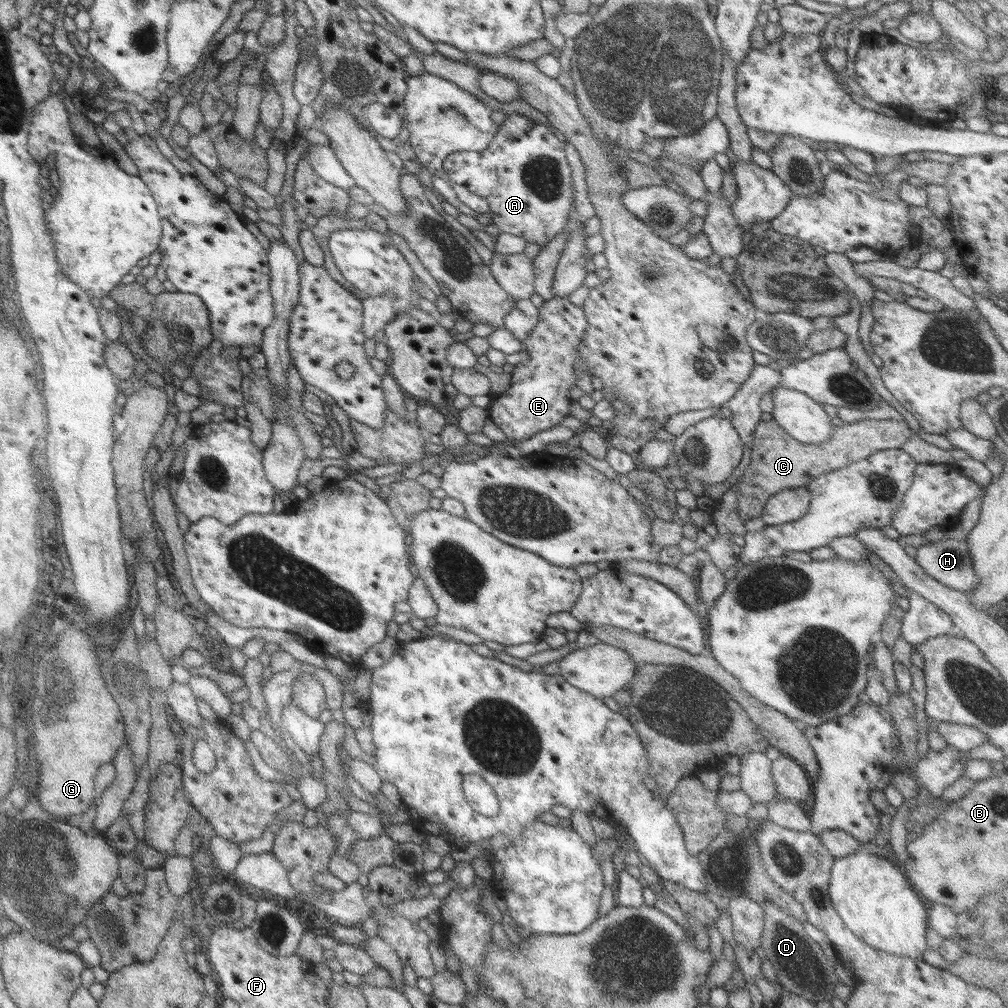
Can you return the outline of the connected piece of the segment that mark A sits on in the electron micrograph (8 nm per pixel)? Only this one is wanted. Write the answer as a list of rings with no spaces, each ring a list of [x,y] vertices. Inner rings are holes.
[[[518,113],[505,117],[483,150],[448,154],[442,160],[442,167],[451,182],[461,184],[484,200],[491,216],[489,224],[497,226],[501,233],[521,236],[529,244],[544,247],[556,234],[562,232],[568,216],[574,212],[575,191],[571,182],[571,171],[563,154],[563,143],[544,125],[534,123]]]

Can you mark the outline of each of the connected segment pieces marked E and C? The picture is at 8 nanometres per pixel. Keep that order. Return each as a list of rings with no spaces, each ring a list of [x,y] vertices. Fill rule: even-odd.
[[[553,298],[539,306],[537,324],[522,344],[522,350],[525,350],[528,360],[514,365],[510,373],[509,388],[501,394],[490,396],[490,404],[486,408],[488,418],[508,440],[522,441],[531,438],[537,432],[555,427],[559,421],[567,417],[567,407],[571,402],[567,391],[571,385],[575,384],[573,374],[575,360],[581,361],[577,357],[577,346],[585,328],[587,328],[587,321],[585,321],[583,310],[573,306],[567,298]]]
[[[864,419],[834,427],[831,436],[819,444],[801,444],[778,427],[773,420],[759,421],[752,432],[749,464],[736,484],[738,491],[734,509],[742,523],[750,518],[757,518],[770,496],[783,490],[805,487],[810,479],[817,475],[841,468],[869,456],[876,450],[899,449],[910,435],[911,430],[906,422]]]

